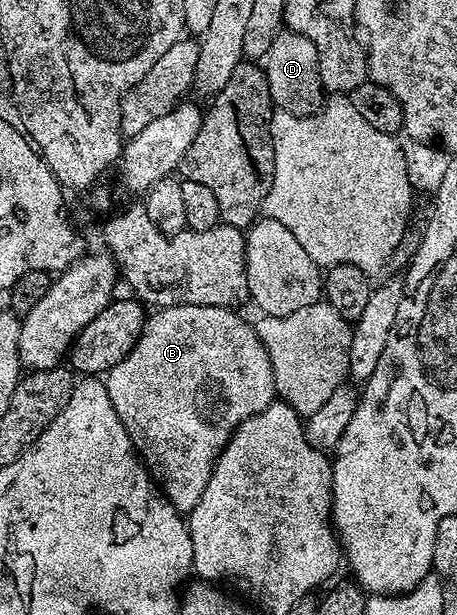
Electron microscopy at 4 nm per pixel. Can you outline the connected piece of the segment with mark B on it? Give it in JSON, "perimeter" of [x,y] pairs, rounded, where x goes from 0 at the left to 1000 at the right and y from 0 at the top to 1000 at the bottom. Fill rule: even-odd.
{"perimeter":[[[394,493],[381,499],[337,504],[319,517],[317,533],[309,538],[309,546],[295,554],[287,574],[278,574],[278,580],[269,580],[269,587],[260,587],[260,593],[245,597],[225,616],[234,639],[243,646],[243,659],[252,659],[252,672],[260,678],[260,685],[269,685],[282,706],[282,715],[289,717],[309,751],[317,754],[337,787],[359,805],[363,815],[398,834],[422,831],[427,821],[435,821],[435,808],[444,808],[444,795],[453,792],[453,782],[466,767],[466,756],[484,741],[490,727],[501,722],[521,691],[593,660],[608,641],[606,628],[597,618],[593,587],[584,580],[584,567],[567,554],[560,530],[551,524],[534,525],[516,512],[519,509],[516,504],[499,499],[455,499],[453,496],[418,496],[416,493]]]}

